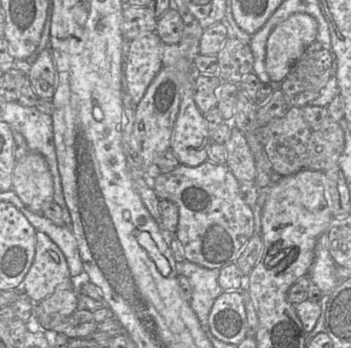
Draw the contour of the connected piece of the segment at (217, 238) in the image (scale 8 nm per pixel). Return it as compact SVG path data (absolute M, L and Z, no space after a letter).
M210 161L195 167L180 164L154 178L153 190L159 199L172 201L178 208L175 235L186 260L215 270L236 263L240 252L255 234L253 210L242 199L240 185L226 165Z

